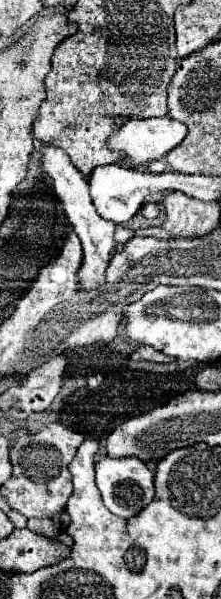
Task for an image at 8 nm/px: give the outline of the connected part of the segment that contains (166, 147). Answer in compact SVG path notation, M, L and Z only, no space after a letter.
M169 117L129 119L121 129L113 131L113 135L107 139L107 147L115 153L121 153L125 159L125 165L147 165L151 161L159 161L173 147L177 147L185 139L185 133L187 133L185 125Z

